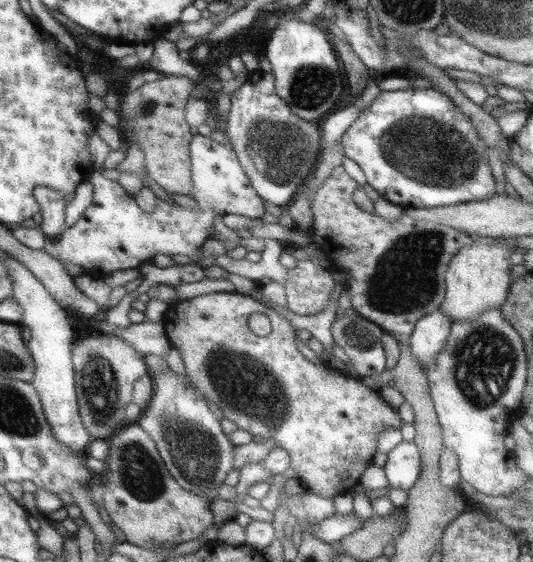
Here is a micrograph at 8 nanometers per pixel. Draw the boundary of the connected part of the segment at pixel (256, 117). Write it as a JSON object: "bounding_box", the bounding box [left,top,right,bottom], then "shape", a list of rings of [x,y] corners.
{"bounding_box":[224,69,321,208],"shape":[[[259,69],[247,74],[247,78],[240,87],[230,95],[230,111],[224,133],[228,136],[229,144],[257,196],[284,208],[294,199],[299,189],[303,188],[305,177],[310,175],[316,166],[321,152],[321,130],[317,124],[300,119],[291,112],[289,106],[276,95],[274,81],[271,73],[265,73]]]}

